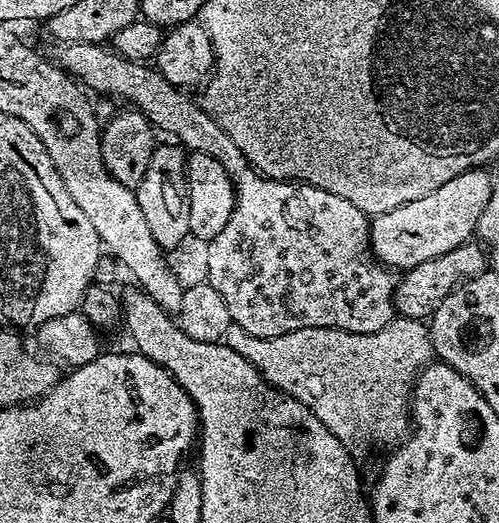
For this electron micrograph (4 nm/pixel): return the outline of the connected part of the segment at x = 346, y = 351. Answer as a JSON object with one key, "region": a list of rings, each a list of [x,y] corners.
{"region":[[[395,317],[376,333],[348,333],[335,327],[321,327],[296,329],[296,333],[267,339],[252,337],[252,333],[244,333],[240,325],[230,323],[224,342],[248,360],[267,383],[308,405],[322,424],[354,453],[370,451],[373,447],[393,448],[407,434],[412,423],[410,401],[414,381],[418,372],[435,358],[429,326],[420,319],[401,317]]]}

